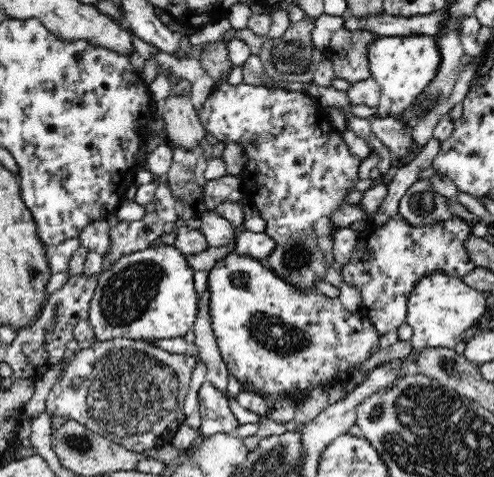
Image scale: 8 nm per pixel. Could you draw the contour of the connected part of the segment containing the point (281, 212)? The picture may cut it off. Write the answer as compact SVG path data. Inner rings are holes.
M222 82L213 89L197 113L204 129L215 139L225 144L234 141L244 148L248 159L242 177L246 199L258 209L266 234L276 240L274 252L263 260L264 266L296 289L314 291L314 281L324 281L327 269L336 266L332 237L337 228L331 223L330 216L345 205L343 199L354 191L353 187L360 180L358 172L362 162L350 152L345 140L332 126L328 108L312 101L303 91Z

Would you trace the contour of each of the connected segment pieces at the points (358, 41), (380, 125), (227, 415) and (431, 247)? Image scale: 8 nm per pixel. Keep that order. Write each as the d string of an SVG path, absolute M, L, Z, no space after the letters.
M344 27L336 31L328 48L322 52L333 64L335 78L344 78L351 83L369 79L368 46L380 37L364 29L351 31Z
M376 116L369 118L372 125L372 133L390 149L392 157L397 157L398 161L409 154L409 149L413 144L411 133L412 125L406 127L404 122L397 118L386 116Z
M204 382L200 386L198 401L202 413L200 434L209 437L218 433L235 433L239 424L230 410L229 400L212 383Z
M396 213L381 227L369 225L360 233L352 260L338 268L342 280L360 290L364 313L382 336L406 323L408 296L420 278L440 272L461 279L477 268L464 246L472 235L470 223L457 215L430 224L410 225Z

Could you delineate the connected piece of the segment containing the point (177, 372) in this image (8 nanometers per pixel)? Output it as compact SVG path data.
M97 340L89 348L76 350L74 358L64 366L59 380L52 386L46 398L45 411L48 416L74 419L132 452L146 452L171 444L178 428L186 420L184 406L196 359L197 356L171 353L143 340Z

